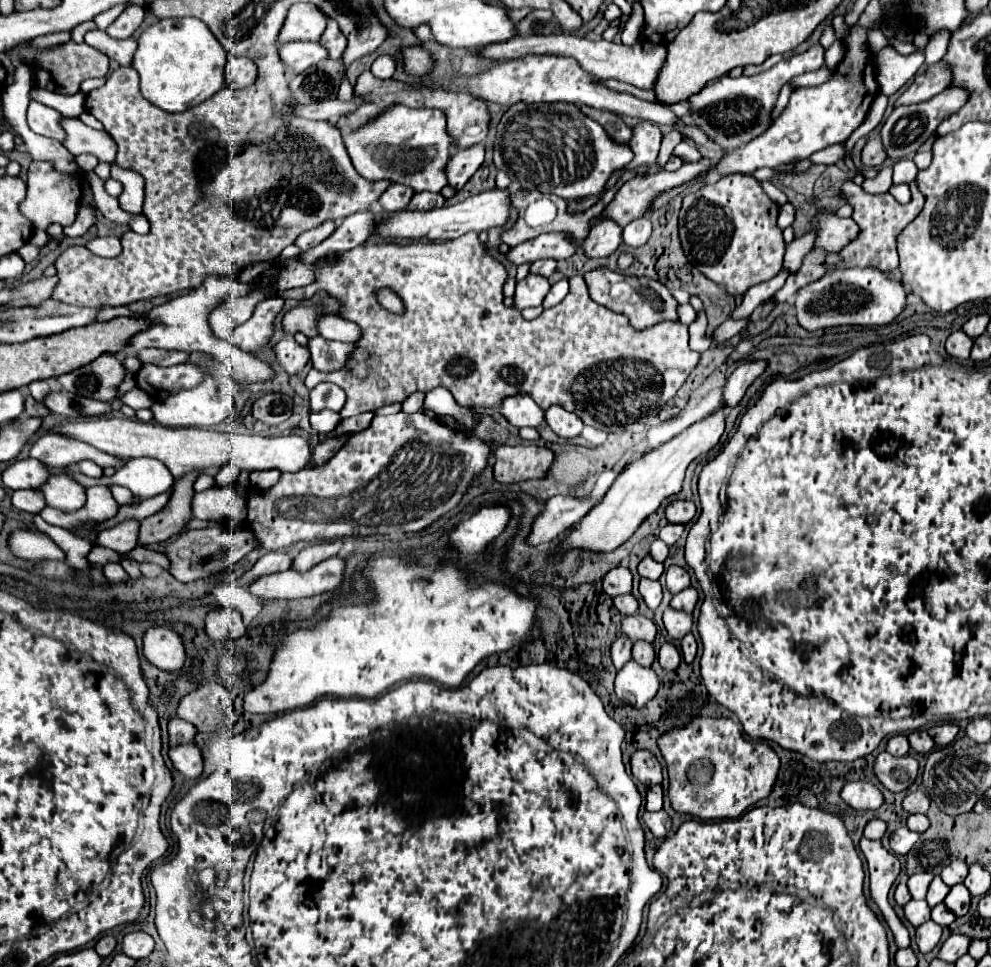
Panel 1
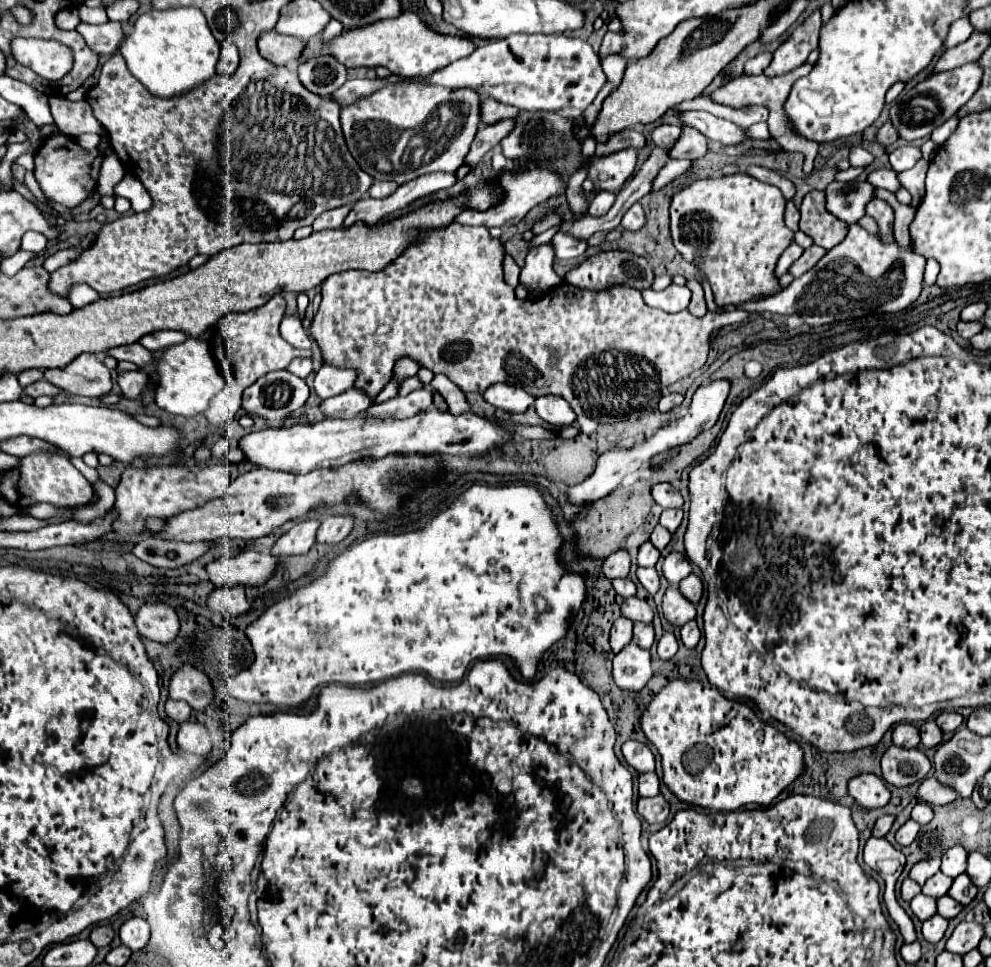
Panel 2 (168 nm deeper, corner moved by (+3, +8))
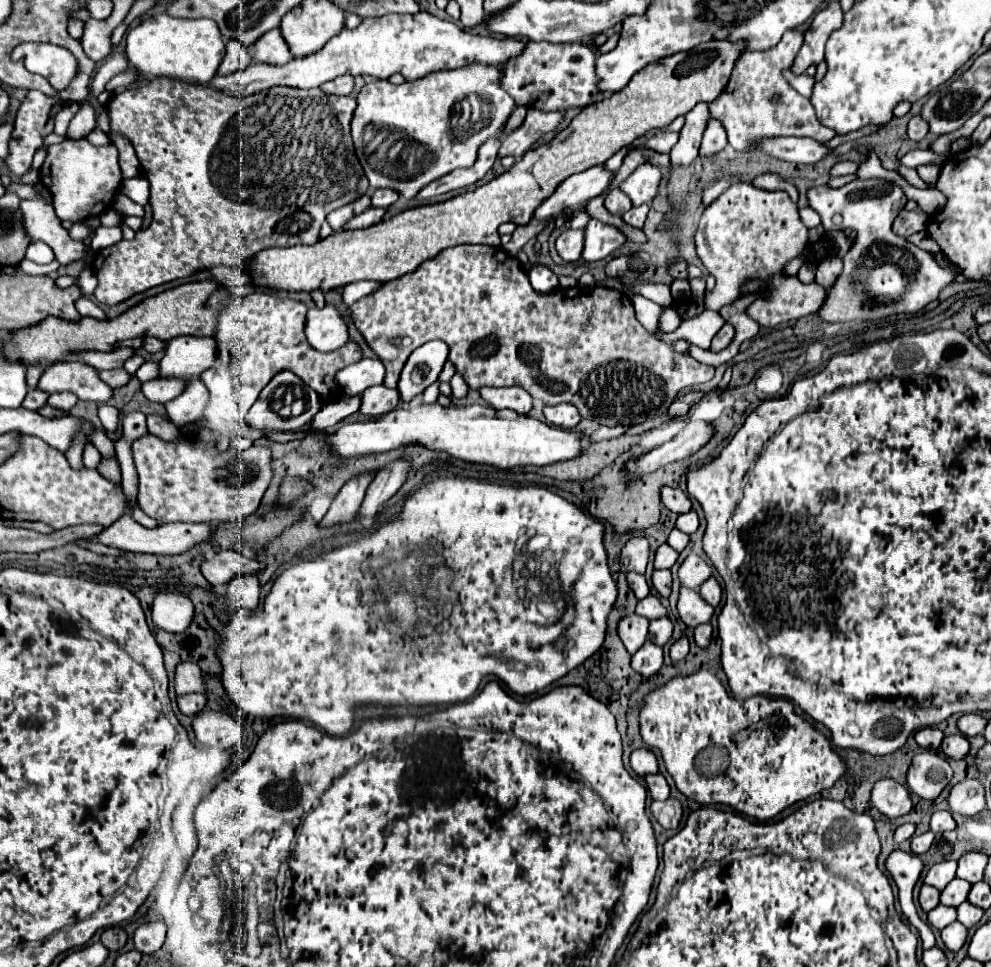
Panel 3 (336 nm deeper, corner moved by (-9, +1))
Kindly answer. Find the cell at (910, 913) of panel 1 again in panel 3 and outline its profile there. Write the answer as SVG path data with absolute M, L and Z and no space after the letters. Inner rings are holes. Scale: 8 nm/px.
M936 905L932 911L928 911L928 921L936 929L944 929L952 921L956 921L956 907L944 907Z

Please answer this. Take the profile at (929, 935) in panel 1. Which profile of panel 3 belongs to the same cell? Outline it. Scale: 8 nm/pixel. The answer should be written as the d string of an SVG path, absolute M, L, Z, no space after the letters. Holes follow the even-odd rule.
M958 921L942 929L942 941L950 951L958 951L966 943L966 937L968 937L968 929Z

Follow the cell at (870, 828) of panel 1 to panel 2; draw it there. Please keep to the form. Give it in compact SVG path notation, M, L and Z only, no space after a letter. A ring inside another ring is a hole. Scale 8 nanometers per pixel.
M882 816L882 818L878 818L876 824L874 824L874 830L872 830L872 836L884 838L888 834L892 824L894 824L894 816Z

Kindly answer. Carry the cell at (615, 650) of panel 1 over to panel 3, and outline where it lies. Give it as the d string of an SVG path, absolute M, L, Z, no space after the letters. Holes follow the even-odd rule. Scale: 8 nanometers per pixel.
M632 613L626 615L620 623L618 623L618 635L622 639L622 643L626 645L628 653L634 655L648 639L648 619Z

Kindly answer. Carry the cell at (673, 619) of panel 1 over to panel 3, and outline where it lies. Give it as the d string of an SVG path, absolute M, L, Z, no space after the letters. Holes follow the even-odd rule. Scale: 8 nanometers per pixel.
M680 587L678 613L680 613L680 619L686 623L686 627L696 629L698 625L710 621L714 607L706 605L706 601L700 597L698 591L692 591L688 587Z

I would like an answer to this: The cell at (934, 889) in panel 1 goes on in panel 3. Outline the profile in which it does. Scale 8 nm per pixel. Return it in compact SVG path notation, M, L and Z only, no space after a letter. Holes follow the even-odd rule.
M962 879L950 881L950 883L942 889L942 893L940 893L940 903L942 903L942 905L954 905L954 907L960 905L960 903L964 903L970 887L972 887L972 885L970 885L968 881L962 881Z

